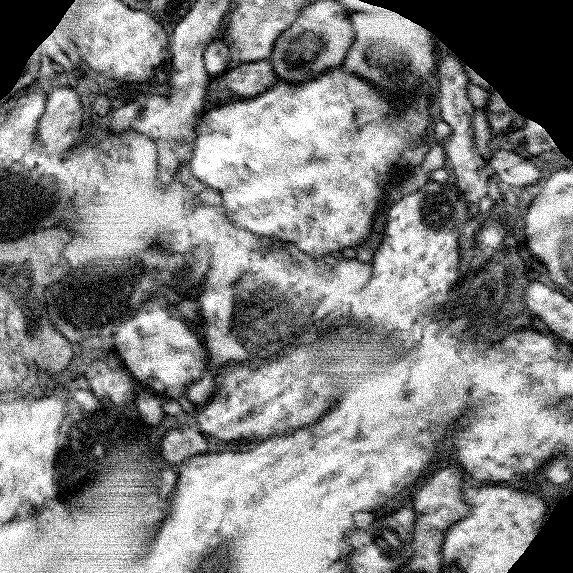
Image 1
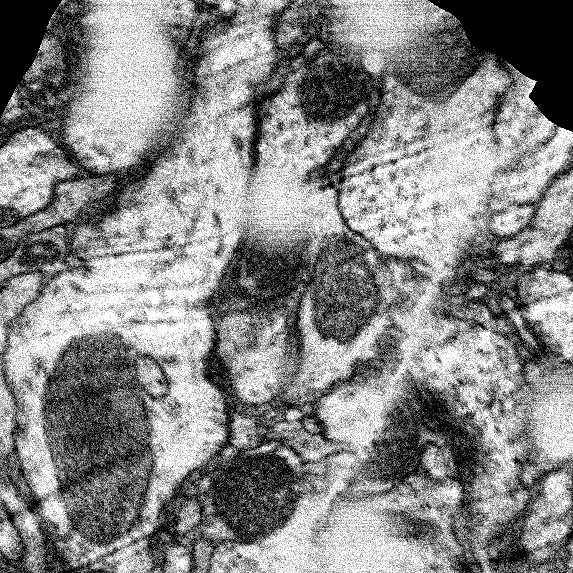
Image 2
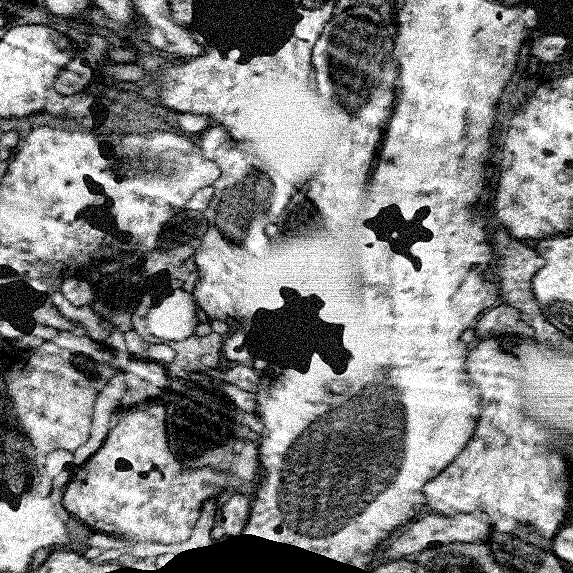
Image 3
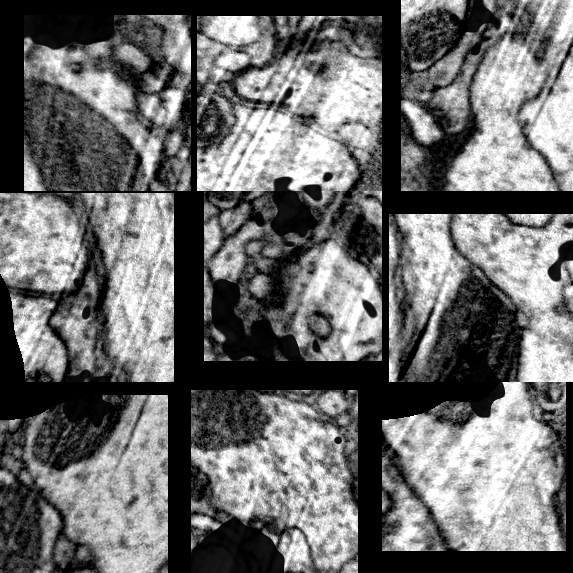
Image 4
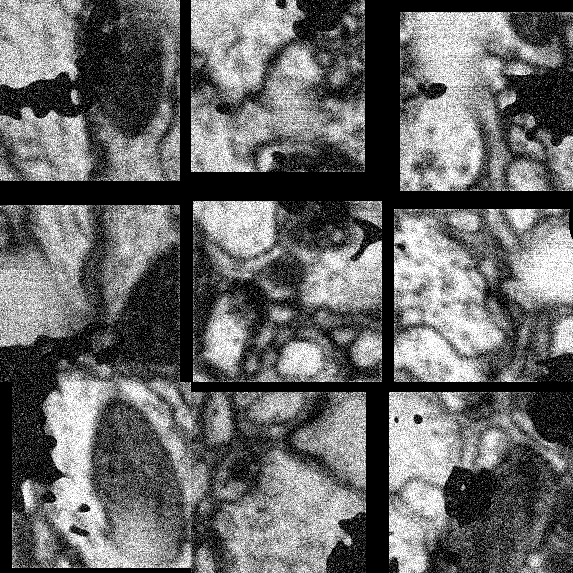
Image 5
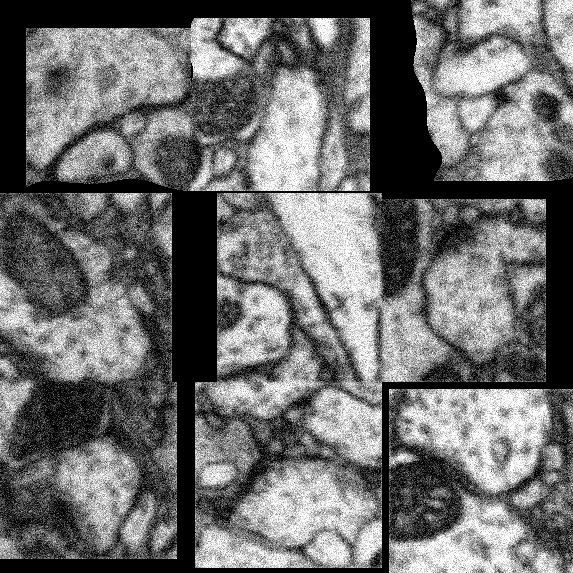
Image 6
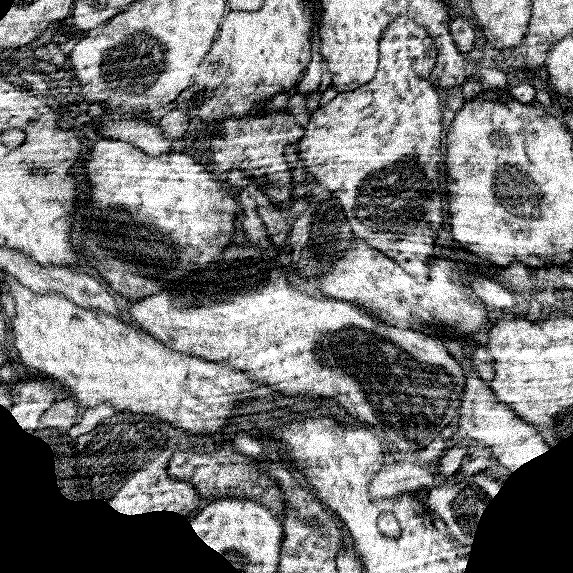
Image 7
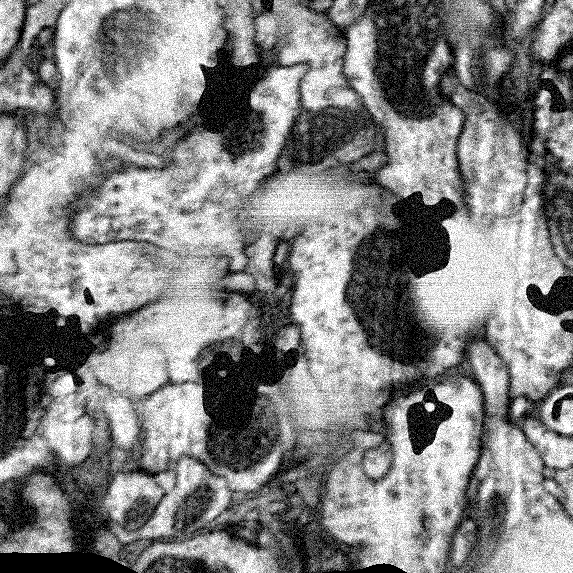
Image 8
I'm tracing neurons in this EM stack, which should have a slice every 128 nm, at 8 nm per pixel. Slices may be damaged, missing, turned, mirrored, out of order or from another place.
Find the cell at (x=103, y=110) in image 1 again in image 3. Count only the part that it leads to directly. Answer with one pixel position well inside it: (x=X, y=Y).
(x=9, y=142)

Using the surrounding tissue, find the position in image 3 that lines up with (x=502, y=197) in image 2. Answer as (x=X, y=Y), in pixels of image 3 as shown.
(x=148, y=2)

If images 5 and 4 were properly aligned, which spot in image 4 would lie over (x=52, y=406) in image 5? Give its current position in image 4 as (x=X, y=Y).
(x=544, y=125)

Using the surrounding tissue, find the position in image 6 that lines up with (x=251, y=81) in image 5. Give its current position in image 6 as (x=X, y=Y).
(x=521, y=224)

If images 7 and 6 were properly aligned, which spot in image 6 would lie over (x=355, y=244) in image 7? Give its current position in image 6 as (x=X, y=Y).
(x=495, y=318)

